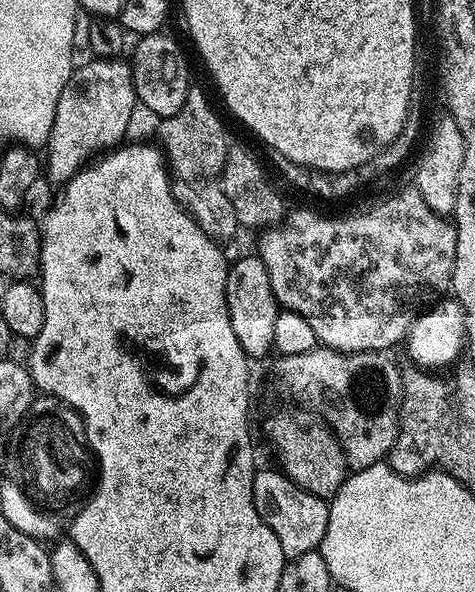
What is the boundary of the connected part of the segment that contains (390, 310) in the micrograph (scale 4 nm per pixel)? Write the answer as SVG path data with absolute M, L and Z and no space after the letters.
M407 187L400 193L395 193L384 205L371 209L368 213L351 213L348 217L326 217L323 213L314 213L311 209L295 209L282 218L281 223L266 226L259 237L259 249L257 255L265 263L269 271L269 279L273 287L275 300L283 309L293 311L306 319L309 327L317 335L319 345L328 349L336 349L338 353L369 353L372 351L390 350L390 345L401 342L408 336L412 325L436 299L442 298L451 288L451 276L453 275L453 255L457 247L455 238L455 226L446 216L434 213L421 199L421 195L413 187Z

